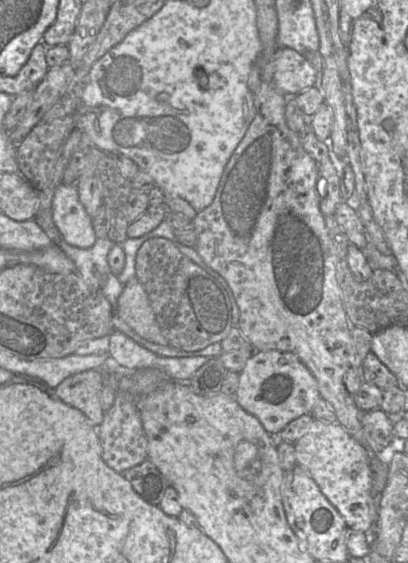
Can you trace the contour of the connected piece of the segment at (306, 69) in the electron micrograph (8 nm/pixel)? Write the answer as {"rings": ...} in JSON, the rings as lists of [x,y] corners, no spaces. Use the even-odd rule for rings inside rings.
{"rings":[[[278,48],[274,54],[272,83],[283,94],[293,97],[316,86],[318,74],[303,54]]]}

